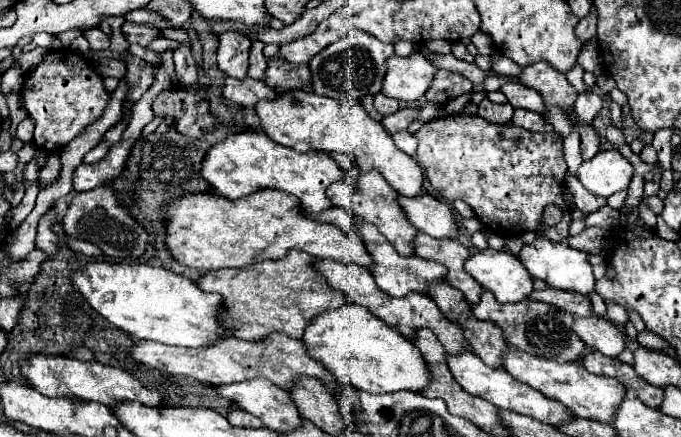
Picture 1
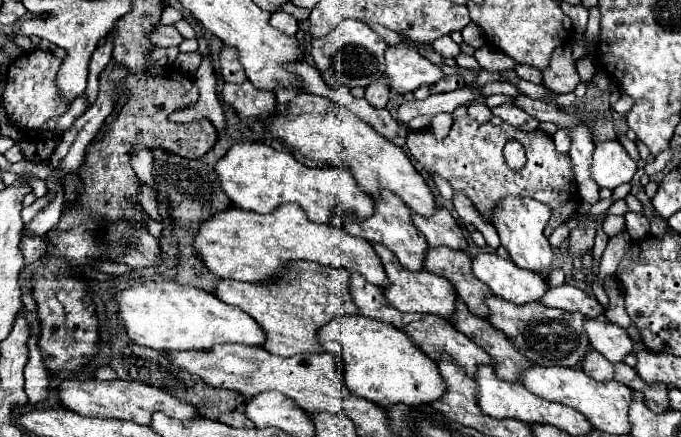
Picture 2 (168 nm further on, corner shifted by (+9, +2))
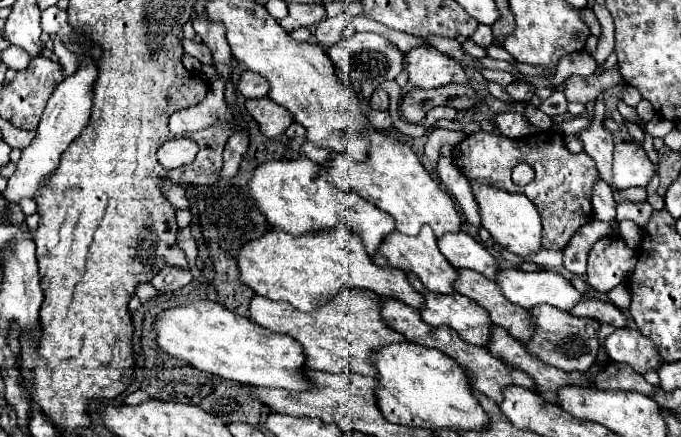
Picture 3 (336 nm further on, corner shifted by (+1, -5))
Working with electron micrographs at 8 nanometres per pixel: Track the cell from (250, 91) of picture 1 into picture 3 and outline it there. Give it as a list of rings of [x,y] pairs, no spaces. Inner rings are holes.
[[[268,97],[246,99],[246,111],[258,123],[260,133],[264,137],[282,135],[288,129],[288,125],[294,121],[294,119],[290,119],[290,113],[286,109],[282,109],[278,103],[274,103]]]

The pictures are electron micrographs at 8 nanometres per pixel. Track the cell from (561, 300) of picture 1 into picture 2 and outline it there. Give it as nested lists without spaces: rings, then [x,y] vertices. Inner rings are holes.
[[[570,284],[550,288],[540,302],[544,306],[560,308],[566,312],[582,312],[586,318],[596,318],[604,314],[604,306],[592,294],[586,294],[584,290]]]

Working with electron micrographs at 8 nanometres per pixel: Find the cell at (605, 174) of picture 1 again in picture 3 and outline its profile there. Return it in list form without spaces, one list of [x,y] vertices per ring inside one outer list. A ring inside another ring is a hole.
[[[632,141],[616,143],[614,147],[614,165],[612,165],[612,187],[628,189],[628,187],[646,187],[654,175],[654,165]]]

